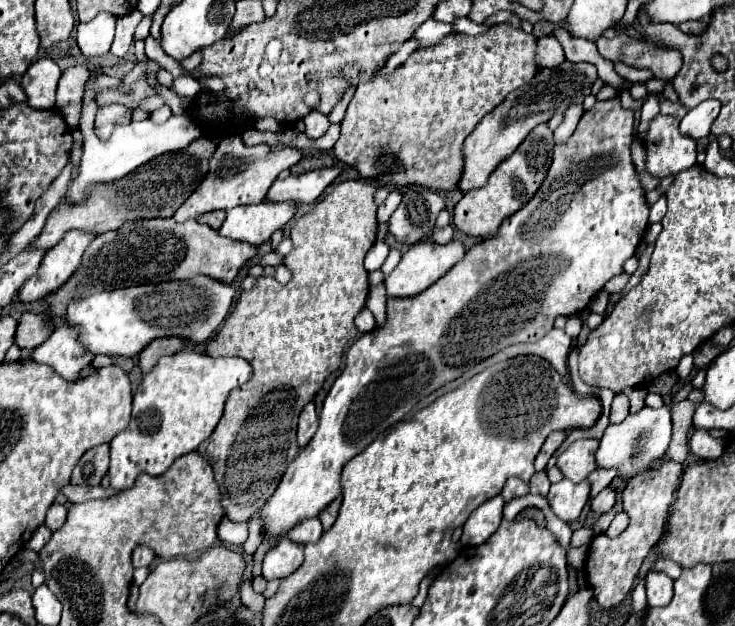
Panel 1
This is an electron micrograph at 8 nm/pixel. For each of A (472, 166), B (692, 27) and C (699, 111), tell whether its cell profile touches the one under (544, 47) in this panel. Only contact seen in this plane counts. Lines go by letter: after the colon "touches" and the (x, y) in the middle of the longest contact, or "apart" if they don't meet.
A: touches (553, 68)
B: apart
C: apart

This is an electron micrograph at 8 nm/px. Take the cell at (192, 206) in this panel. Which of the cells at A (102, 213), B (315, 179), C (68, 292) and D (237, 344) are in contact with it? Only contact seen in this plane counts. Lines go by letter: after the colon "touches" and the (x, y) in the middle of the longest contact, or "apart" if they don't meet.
A: touches (200, 182)
B: touches (269, 187)
C: touches (183, 221)
D: apart

